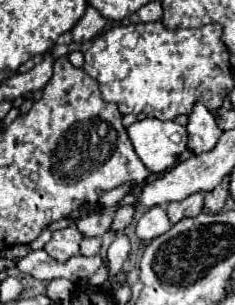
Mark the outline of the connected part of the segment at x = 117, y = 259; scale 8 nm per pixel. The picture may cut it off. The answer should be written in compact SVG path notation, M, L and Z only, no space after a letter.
M119 233L119 235L115 237L115 241L111 243L109 251L107 251L109 277L115 277L117 273L121 273L121 267L123 267L127 255L129 255L129 239L127 239L123 233Z

